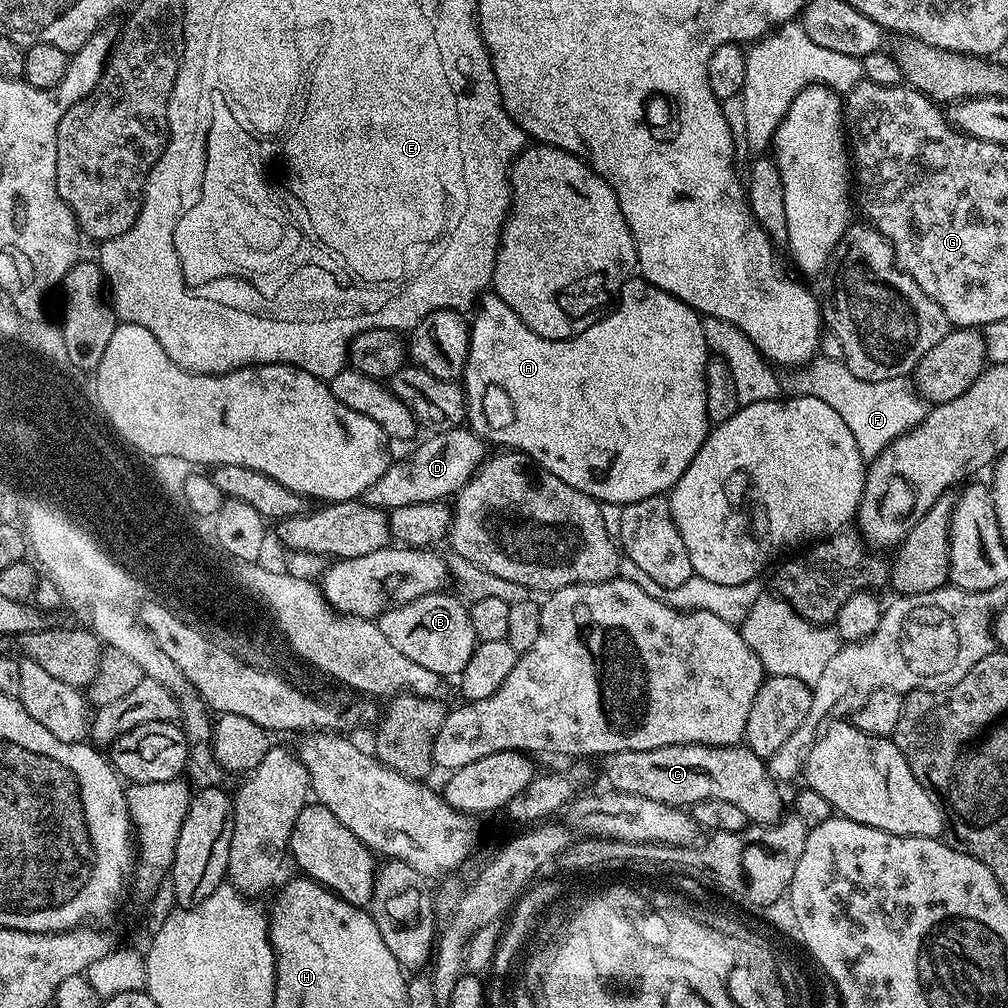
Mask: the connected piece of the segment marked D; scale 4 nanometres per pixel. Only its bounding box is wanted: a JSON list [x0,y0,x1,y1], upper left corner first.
[362,426,486,510]

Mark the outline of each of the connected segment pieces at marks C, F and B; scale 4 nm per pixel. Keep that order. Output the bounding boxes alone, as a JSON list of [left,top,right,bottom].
[[602,744,785,824],[791,359,926,461],[378,591,478,678]]

